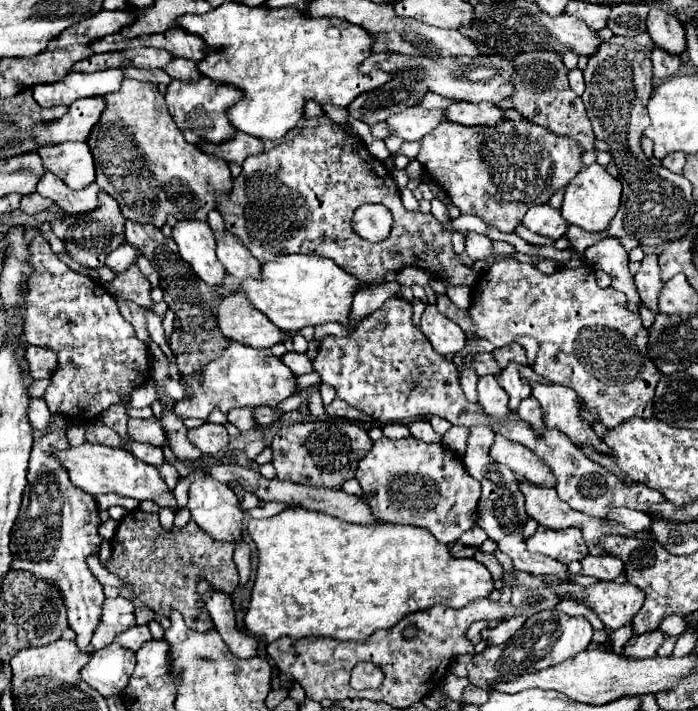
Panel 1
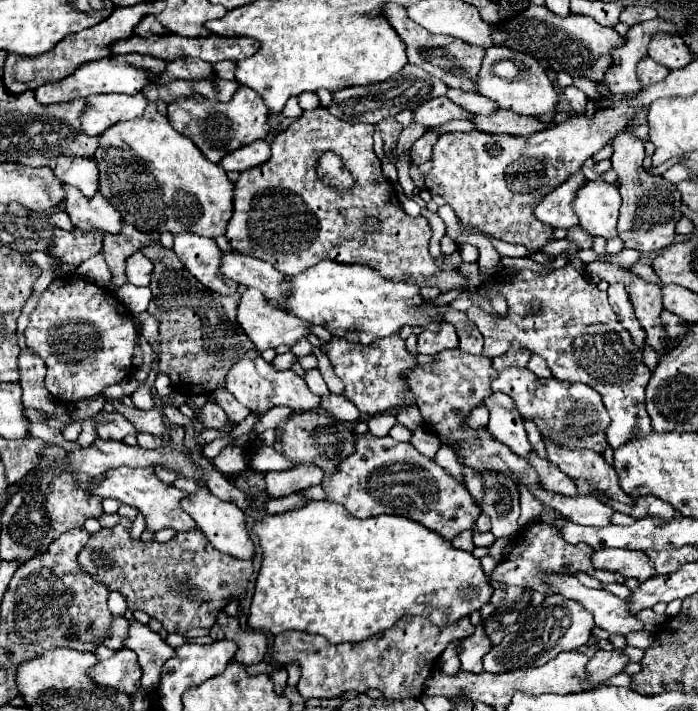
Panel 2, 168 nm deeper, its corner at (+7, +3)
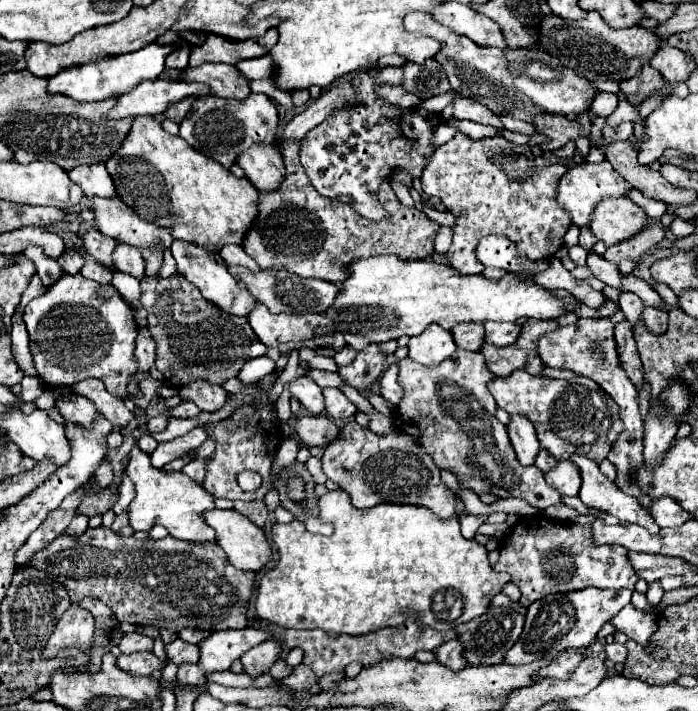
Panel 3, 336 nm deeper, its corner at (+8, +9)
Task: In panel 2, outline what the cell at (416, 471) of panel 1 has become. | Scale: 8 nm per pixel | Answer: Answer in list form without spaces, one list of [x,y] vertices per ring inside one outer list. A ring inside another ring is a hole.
[[[370,433],[356,435],[354,453],[342,459],[338,467],[334,467],[330,473],[324,473],[322,487],[330,501],[344,505],[358,519],[376,517],[382,513],[402,515],[440,533],[444,539],[454,539],[458,533],[472,529],[474,521],[480,515],[480,509],[474,505],[468,489],[460,485],[458,481],[454,481],[436,461],[418,453],[412,443],[400,443],[400,441],[394,441],[392,437],[374,437]]]

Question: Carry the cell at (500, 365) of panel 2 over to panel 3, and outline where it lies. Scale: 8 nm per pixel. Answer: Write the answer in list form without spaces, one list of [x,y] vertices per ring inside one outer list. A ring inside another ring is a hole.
[[[483,343],[481,353],[487,359],[489,371],[495,373],[497,377],[507,377],[511,375],[511,371],[517,371],[517,369],[523,369],[531,375],[541,375],[541,369],[543,369],[543,363],[535,349],[523,349],[517,345],[493,347]]]

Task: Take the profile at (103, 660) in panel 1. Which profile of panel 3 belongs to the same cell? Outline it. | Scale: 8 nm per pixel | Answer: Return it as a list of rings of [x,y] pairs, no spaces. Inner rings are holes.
[[[139,651],[131,655],[121,653],[117,657],[117,667],[139,677],[139,675],[149,675],[155,669],[163,669],[163,661],[159,661],[153,653],[147,653],[147,651]]]

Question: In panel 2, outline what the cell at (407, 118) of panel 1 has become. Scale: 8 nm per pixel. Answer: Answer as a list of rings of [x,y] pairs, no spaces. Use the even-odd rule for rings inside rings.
[[[436,97],[434,101],[426,101],[424,105],[420,105],[416,109],[414,123],[422,123],[422,125],[428,125],[428,127],[438,127],[438,125],[444,125],[444,123],[454,121],[454,119],[472,121],[474,113],[462,109],[460,105],[456,105],[448,97]]]

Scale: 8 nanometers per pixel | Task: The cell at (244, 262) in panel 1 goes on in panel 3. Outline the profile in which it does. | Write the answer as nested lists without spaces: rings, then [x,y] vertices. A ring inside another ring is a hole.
[[[261,269],[257,273],[247,273],[239,277],[247,291],[259,299],[271,313],[323,313],[335,299],[337,287],[325,279],[303,279],[289,271],[275,271],[275,269]]]

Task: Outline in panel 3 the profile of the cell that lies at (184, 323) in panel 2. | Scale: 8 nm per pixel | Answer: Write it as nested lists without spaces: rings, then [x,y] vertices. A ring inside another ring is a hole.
[[[179,273],[167,279],[143,277],[141,305],[149,311],[147,327],[157,343],[155,367],[165,377],[165,383],[175,389],[199,379],[223,385],[227,379],[237,377],[247,361],[267,353],[267,347],[257,339],[245,317],[219,311]]]

